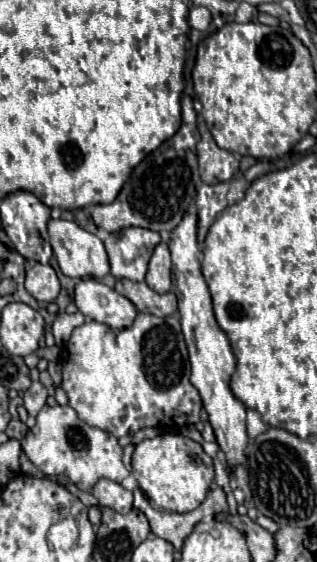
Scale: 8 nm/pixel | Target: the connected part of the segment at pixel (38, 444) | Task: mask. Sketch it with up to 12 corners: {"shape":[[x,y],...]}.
{"shape":[[44,406],[22,450],[78,490],[122,482],[122,446],[70,406]]}

